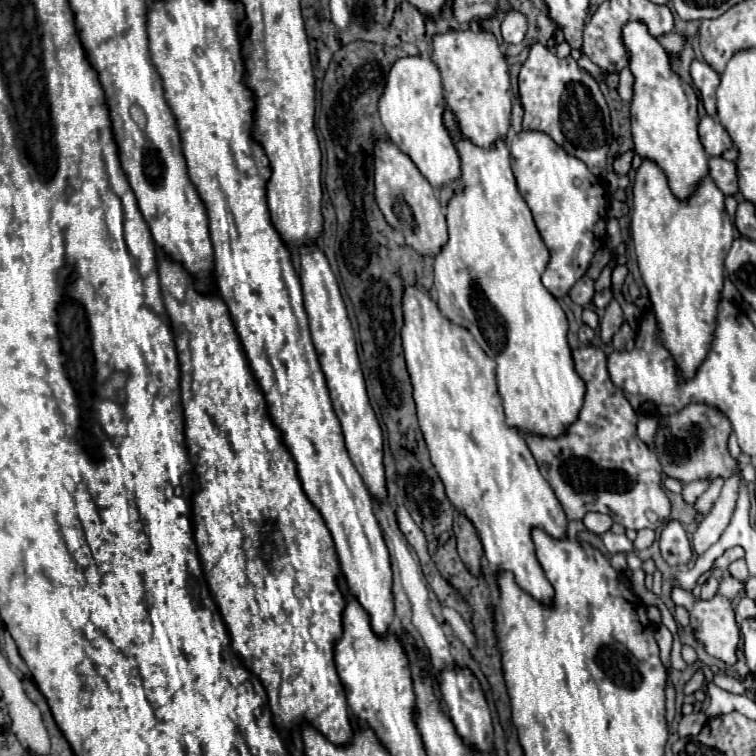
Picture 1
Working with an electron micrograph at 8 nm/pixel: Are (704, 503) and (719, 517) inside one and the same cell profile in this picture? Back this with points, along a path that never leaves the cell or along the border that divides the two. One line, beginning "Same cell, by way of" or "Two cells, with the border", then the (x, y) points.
Two cells, with the border (707, 515), (717, 499), (719, 499), (723, 485), (725, 485), (725, 480)

